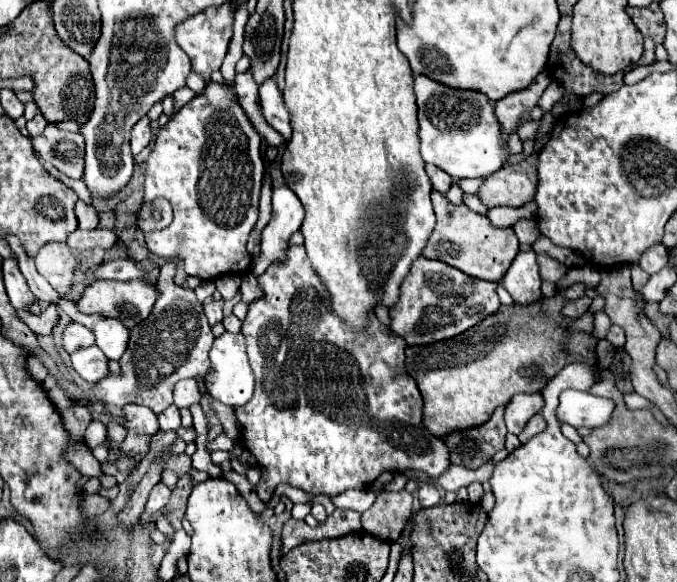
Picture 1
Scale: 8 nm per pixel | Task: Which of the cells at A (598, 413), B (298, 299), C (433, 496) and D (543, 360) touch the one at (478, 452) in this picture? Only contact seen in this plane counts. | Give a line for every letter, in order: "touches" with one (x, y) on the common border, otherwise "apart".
A: apart
B: touches (448, 451)
C: apart
D: touches (475, 426)

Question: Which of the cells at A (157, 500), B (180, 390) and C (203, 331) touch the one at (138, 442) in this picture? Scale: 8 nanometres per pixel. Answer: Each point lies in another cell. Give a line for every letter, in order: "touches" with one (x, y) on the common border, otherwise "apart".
A: apart
B: apart
C: touches (143, 406)

